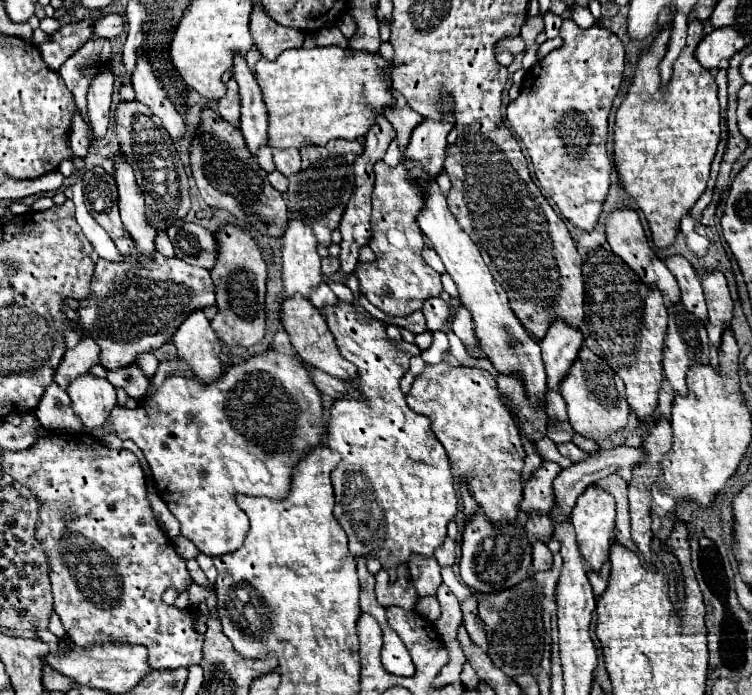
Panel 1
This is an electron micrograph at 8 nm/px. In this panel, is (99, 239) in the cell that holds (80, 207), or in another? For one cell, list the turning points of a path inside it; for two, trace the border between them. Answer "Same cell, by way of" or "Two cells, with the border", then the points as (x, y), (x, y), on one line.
Same cell, by way of (87, 223)

